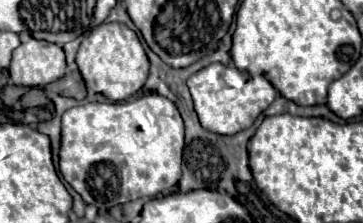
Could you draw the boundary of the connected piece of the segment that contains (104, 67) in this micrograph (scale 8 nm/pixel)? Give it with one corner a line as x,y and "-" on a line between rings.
102,23
80,43
76,55
78,69
86,81
86,87
94,93
102,93
112,101
122,101
140,91
148,77
148,57
138,35
124,23

